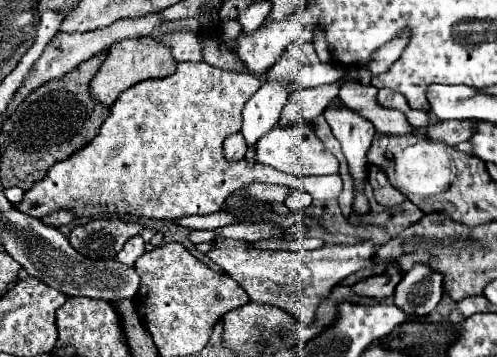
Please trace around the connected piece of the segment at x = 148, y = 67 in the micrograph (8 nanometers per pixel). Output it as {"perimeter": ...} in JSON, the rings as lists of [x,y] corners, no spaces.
{"perimeter":[[[143,36],[143,38],[131,38],[131,40],[121,40],[113,44],[107,52],[105,62],[101,64],[99,72],[95,74],[91,82],[91,94],[103,104],[103,106],[113,106],[117,96],[125,92],[127,88],[149,80],[149,78],[167,78],[177,70],[177,60],[173,60],[173,54],[169,46],[159,42],[157,38]]]}

